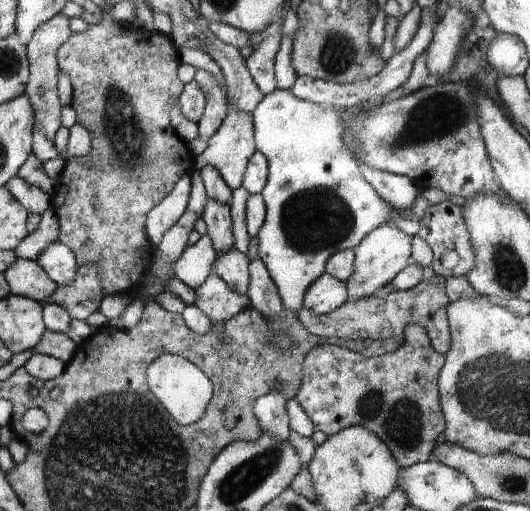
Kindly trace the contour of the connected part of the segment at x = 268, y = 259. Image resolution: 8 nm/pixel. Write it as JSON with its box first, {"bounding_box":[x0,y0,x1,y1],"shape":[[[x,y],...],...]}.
{"bounding_box":[249,90,429,315],"shape":[[[273,90],[262,97],[249,119],[255,151],[262,153],[268,164],[267,186],[259,194],[265,206],[265,217],[256,236],[257,255],[266,266],[266,272],[275,284],[281,305],[286,310],[295,315],[303,307],[308,287],[325,273],[326,261],[334,253],[353,251],[376,227],[392,221],[392,225],[400,232],[410,237],[417,236],[418,221],[429,203],[418,196],[412,208],[400,214],[381,201],[363,179],[357,159],[341,139],[345,118],[339,109],[300,100],[288,90]]]}

